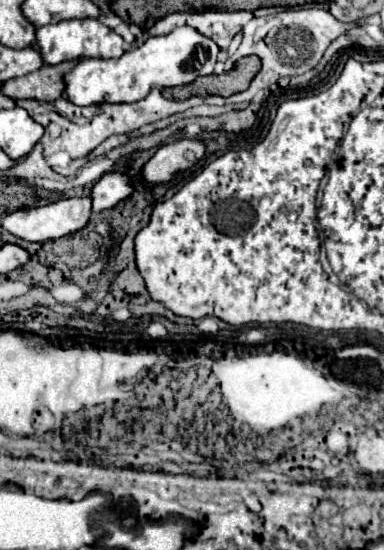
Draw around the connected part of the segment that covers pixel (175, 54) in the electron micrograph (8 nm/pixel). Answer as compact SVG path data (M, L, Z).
M178 27L170 35L150 37L142 47L126 51L120 59L82 59L64 77L64 95L70 103L86 107L98 103L134 103L144 99L154 87L190 85L194 79L210 75L220 49L192 27Z

